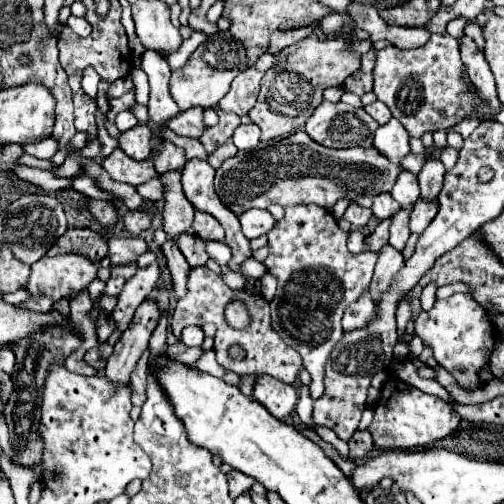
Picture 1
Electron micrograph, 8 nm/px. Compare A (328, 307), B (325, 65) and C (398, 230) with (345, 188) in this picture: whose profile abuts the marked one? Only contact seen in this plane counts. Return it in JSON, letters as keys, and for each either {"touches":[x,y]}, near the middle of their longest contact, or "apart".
{"A":{"touches":[309,204]},"B":{"touches":[280,137]},"C":"apart"}

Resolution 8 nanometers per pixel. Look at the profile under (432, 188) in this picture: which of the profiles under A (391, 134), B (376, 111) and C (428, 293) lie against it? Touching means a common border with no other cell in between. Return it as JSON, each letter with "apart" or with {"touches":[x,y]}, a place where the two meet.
{"A":"apart","B":"apart","C":"apart"}

